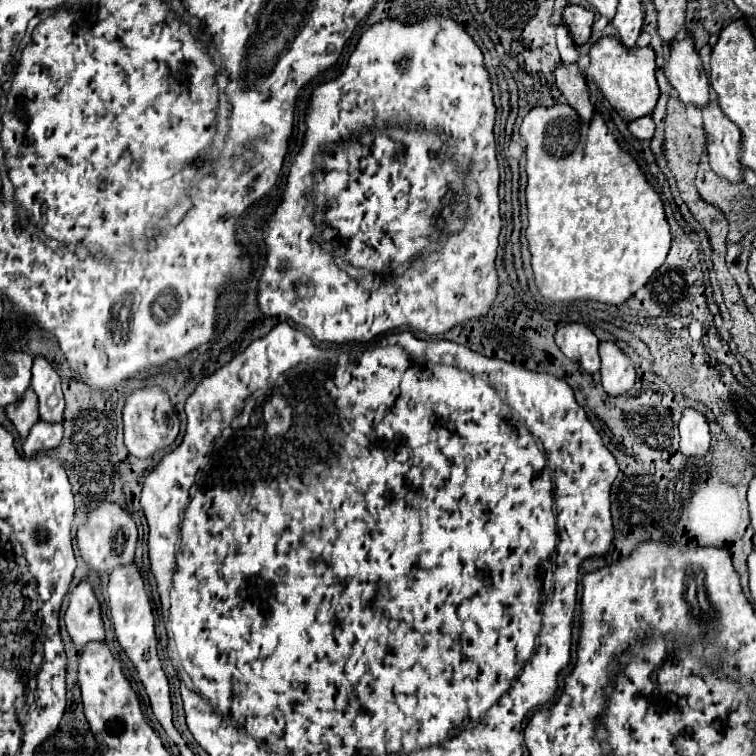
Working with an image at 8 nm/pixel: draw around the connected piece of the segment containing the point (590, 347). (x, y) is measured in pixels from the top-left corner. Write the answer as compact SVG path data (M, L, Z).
M585 324L561 326L555 334L555 342L567 358L579 362L589 374L599 370L599 340Z

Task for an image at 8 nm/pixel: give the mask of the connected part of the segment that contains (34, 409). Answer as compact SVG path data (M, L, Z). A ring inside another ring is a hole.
M29 388L23 398L17 404L9 404L7 408L7 416L13 422L13 426L17 428L21 438L27 438L31 426L39 420L39 402L37 402L37 394Z

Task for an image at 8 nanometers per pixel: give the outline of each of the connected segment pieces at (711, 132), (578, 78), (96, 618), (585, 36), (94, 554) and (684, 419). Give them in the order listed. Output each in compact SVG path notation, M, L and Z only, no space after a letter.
M711 100L703 110L703 130L707 132L707 152L713 172L727 180L743 180L739 160L741 132L723 114L717 100Z
M559 62L555 70L555 80L557 80L557 88L561 90L565 102L573 106L585 122L589 122L593 116L593 104L589 100L587 80L583 72L579 70L579 66Z
M85 578L75 588L71 588L69 606L65 612L65 628L79 650L87 642L105 640L101 606L91 584Z
M567 6L563 12L563 22L573 34L573 40L577 46L585 44L591 38L591 28L593 28L593 10L587 10L583 6Z
M101 502L87 514L85 524L77 528L77 546L83 560L97 572L113 570L117 564L129 564L133 560L137 548L137 524L131 514L115 504L115 502Z
M685 408L679 420L681 442L679 448L687 456L705 456L709 450L709 424L707 416L695 408Z

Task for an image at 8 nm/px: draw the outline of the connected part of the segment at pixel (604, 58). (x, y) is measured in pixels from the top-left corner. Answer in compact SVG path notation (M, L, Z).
M601 38L591 46L589 56L591 64L587 74L595 80L597 88L605 94L605 98L621 114L621 118L631 122L641 116L653 114L659 100L659 86L655 80L655 52L651 46L625 48L617 38Z

